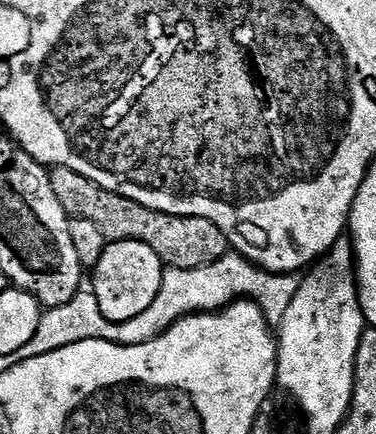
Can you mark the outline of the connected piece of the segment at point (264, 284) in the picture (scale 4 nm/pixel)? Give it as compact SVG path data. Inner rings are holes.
M227 251L220 259L216 259L216 263L204 267L167 268L159 294L139 317L124 322L110 322L91 312L92 314L83 315L82 325L89 336L115 341L118 345L139 345L158 337L164 330L171 329L177 321L182 321L186 317L192 317L196 313L217 313L219 309L225 309L226 306L245 299L256 302L264 311L266 322L271 327L278 327L281 326L292 299L296 299L296 291L300 291L301 282L302 277L297 273L270 273L267 269L254 265L246 257Z

